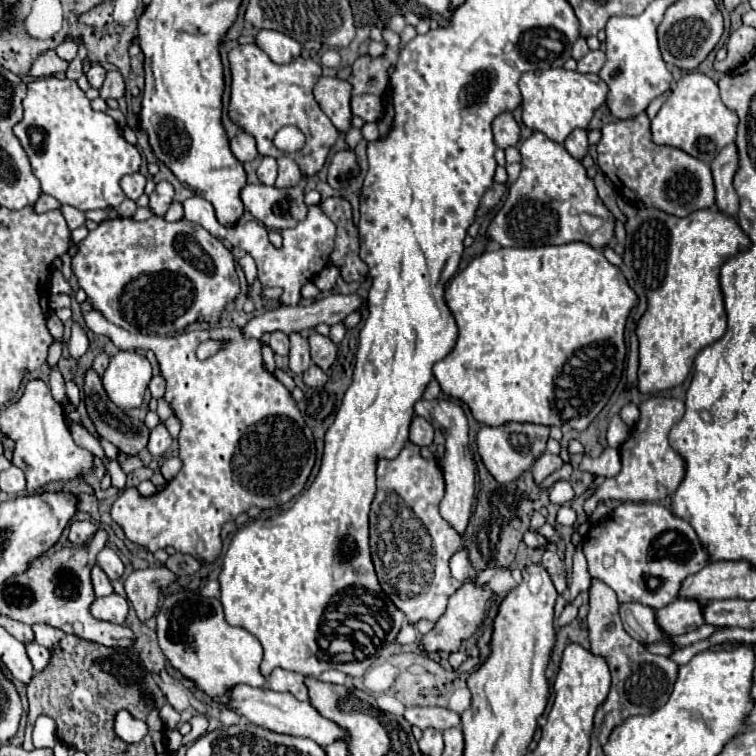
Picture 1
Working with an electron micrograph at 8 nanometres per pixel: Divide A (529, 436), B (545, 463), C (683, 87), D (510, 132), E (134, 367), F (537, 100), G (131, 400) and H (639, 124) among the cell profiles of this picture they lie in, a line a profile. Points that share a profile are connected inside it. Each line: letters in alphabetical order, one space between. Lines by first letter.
A
B
C
D
E G
F
H

